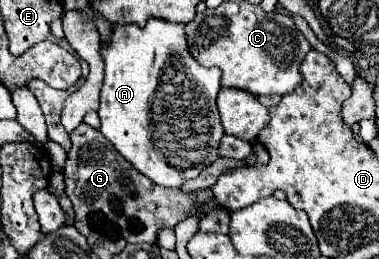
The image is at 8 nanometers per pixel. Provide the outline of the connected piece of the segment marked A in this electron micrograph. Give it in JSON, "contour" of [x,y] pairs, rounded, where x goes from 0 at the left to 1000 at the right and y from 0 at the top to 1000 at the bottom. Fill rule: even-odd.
{"contour":[[[396,73],[380,112],[364,97],[296,104],[296,166],[269,181],[280,297],[264,359],[264,514],[317,583],[375,676],[427,722],[475,722],[575,614],[575,552],[591,521],[570,413],[580,274],[533,259],[501,205],[485,97]]]}

